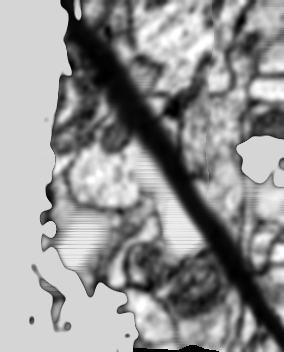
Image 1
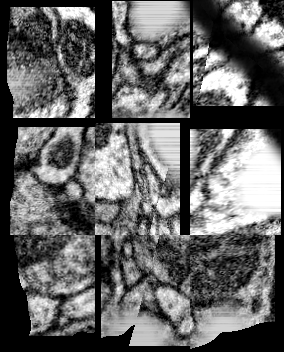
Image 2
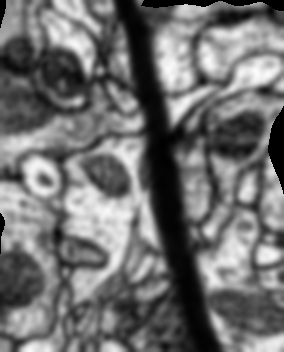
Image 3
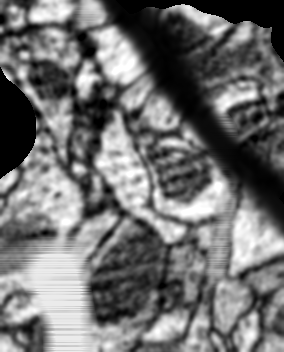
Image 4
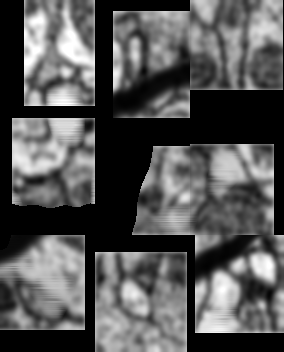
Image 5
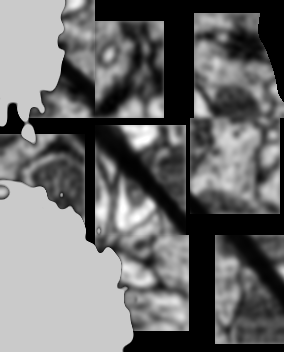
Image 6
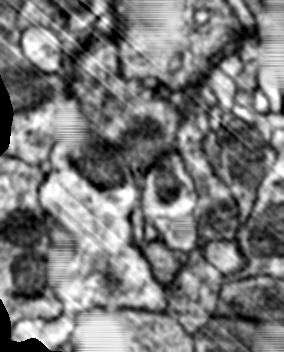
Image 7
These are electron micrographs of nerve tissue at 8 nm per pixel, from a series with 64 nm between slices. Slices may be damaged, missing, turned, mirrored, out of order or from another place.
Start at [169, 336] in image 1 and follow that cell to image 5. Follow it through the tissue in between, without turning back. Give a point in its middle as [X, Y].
[136, 301]

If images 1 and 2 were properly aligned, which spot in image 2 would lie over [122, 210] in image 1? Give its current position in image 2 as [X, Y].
[121, 193]

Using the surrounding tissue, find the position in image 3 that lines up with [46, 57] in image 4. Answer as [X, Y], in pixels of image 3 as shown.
[248, 115]

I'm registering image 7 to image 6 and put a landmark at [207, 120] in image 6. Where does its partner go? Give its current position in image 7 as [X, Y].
[276, 131]

